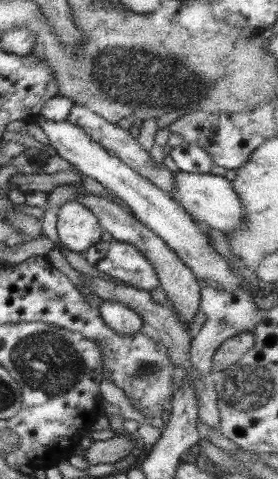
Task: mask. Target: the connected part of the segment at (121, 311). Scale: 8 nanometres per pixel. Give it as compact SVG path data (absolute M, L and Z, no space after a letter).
M100 299L98 313L103 323L120 336L137 334L142 325L142 318L135 311L118 302Z

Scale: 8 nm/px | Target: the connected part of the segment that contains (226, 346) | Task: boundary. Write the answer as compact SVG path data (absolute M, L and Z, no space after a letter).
M244 331L227 338L213 354L211 360L213 373L219 374L229 366L235 365L235 362L238 362L239 358L253 347L253 344L254 337L251 332Z

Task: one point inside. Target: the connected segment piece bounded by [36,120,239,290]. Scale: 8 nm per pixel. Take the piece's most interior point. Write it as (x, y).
(155, 209)

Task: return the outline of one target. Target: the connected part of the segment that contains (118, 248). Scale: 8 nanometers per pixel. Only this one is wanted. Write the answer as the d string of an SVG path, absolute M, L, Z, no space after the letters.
M112 239L109 243L99 242L99 244L91 245L88 250L79 252L79 256L82 256L85 262L88 262L89 266L93 266L95 270L132 287L149 292L160 286L152 264L131 244Z

